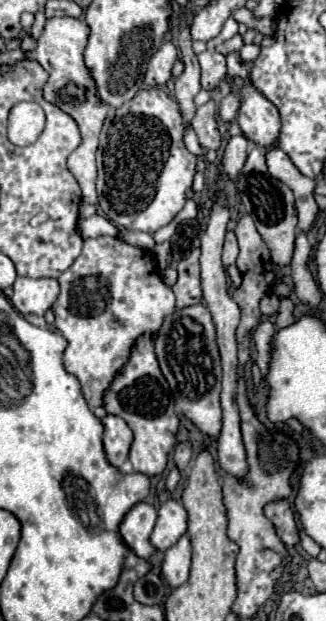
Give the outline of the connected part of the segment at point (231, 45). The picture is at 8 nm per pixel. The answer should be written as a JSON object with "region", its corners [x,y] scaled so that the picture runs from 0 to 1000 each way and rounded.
{"region":[[[724,55],[718,61],[693,64],[693,68],[687,68],[681,74],[669,74],[663,81],[669,81],[675,87],[687,87],[687,90],[693,90],[693,87],[706,87],[706,84],[730,84],[730,81],[742,77],[742,71],[748,71],[748,68],[742,68],[742,58],[736,58],[736,55]]]}

